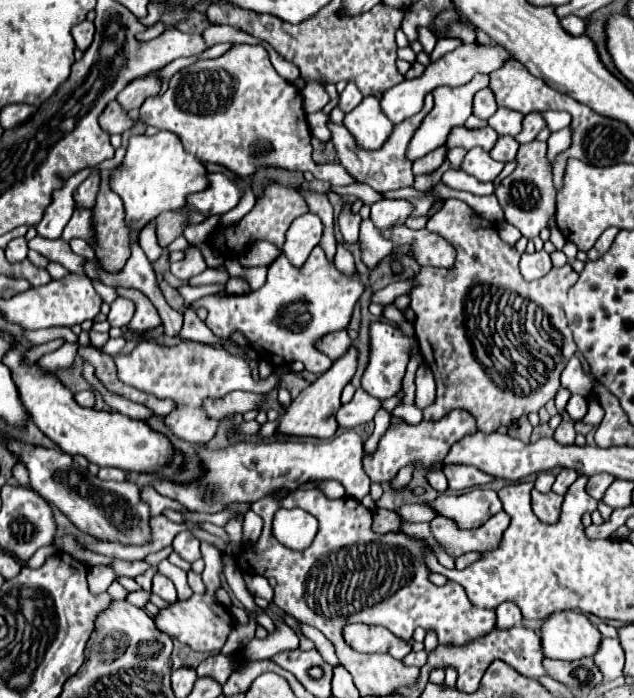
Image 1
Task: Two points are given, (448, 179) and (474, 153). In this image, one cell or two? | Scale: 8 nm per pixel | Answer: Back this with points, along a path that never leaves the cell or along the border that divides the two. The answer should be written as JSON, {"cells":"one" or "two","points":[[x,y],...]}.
{"cells":"two","points":[[460,169],[467,172],[467,174],[470,174],[471,176],[477,178],[479,182],[493,183]]}

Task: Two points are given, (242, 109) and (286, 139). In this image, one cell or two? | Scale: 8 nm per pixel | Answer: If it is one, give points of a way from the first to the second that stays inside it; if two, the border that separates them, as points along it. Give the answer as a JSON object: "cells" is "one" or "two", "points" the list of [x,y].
{"cells":"one","points":[[259,128]]}

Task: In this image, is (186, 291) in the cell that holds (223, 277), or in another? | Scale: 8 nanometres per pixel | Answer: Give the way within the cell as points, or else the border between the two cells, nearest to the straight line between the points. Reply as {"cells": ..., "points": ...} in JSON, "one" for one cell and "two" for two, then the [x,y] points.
{"cells":"two","points":[[189,282],[190,285],[194,287],[204,285],[218,285],[225,287]]}

